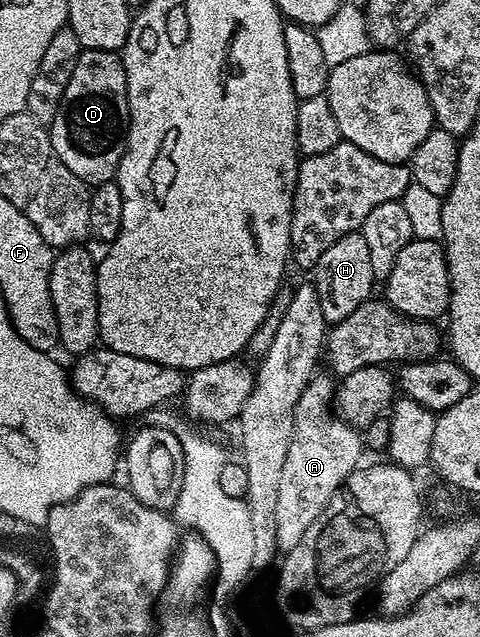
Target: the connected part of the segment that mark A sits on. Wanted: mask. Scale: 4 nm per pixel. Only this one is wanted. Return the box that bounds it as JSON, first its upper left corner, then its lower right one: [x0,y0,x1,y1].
[276,374,364,553]

